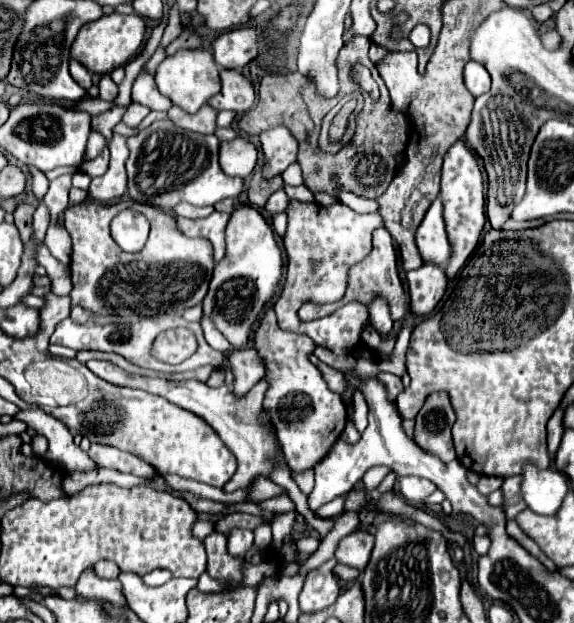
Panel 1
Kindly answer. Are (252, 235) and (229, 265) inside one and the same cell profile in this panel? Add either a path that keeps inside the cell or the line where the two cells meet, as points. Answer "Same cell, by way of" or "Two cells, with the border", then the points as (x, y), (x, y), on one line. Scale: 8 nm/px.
Same cell, by way of (245, 260)

